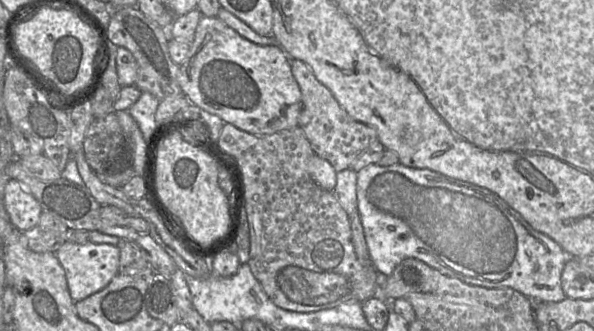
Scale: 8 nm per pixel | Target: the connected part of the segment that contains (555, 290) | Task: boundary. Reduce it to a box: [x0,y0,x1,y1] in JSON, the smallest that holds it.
[356,163,574,302]

